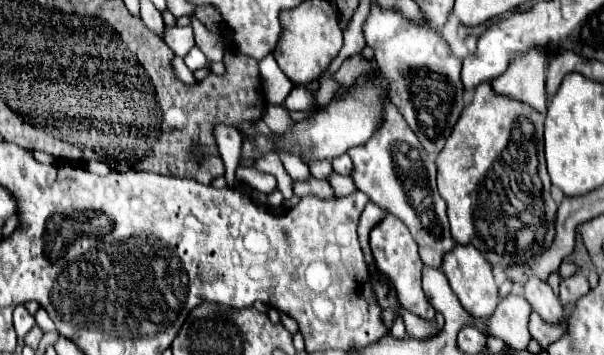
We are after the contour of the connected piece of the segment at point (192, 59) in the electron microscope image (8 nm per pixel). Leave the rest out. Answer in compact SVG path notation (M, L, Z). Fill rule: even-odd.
M194 46L184 58L186 66L192 72L200 68L208 68L211 72L209 63L207 61L206 56L197 46Z

